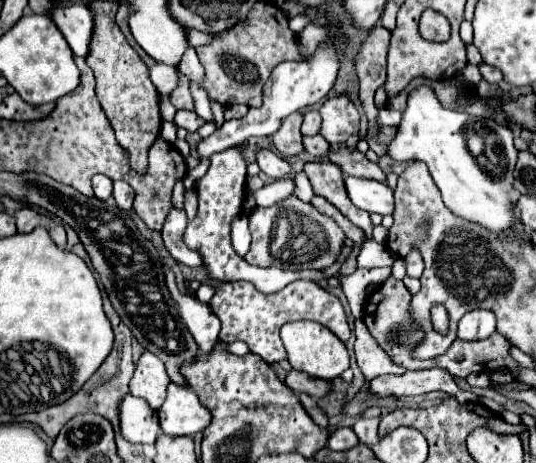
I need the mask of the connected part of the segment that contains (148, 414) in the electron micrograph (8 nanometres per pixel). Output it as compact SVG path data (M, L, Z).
M131 394L119 402L121 436L133 444L155 444L159 436L157 412L145 404L145 400Z

